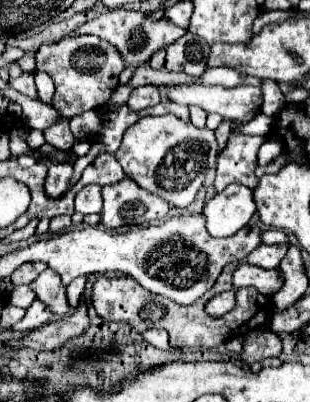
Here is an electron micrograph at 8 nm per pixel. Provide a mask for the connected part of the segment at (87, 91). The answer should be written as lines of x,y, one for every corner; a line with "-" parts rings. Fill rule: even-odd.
80,36
78,40
62,38
60,42
40,46
40,50
36,52
36,62
38,62
36,66
38,70
44,70
54,78
56,92
50,106
56,108
60,114
60,121
46,128
44,136
50,146
66,152
73,147
75,142
68,120
82,112
98,110
100,106
104,106
118,86
118,76
124,70
124,64
118,52
114,52
110,44
96,40
96,36

